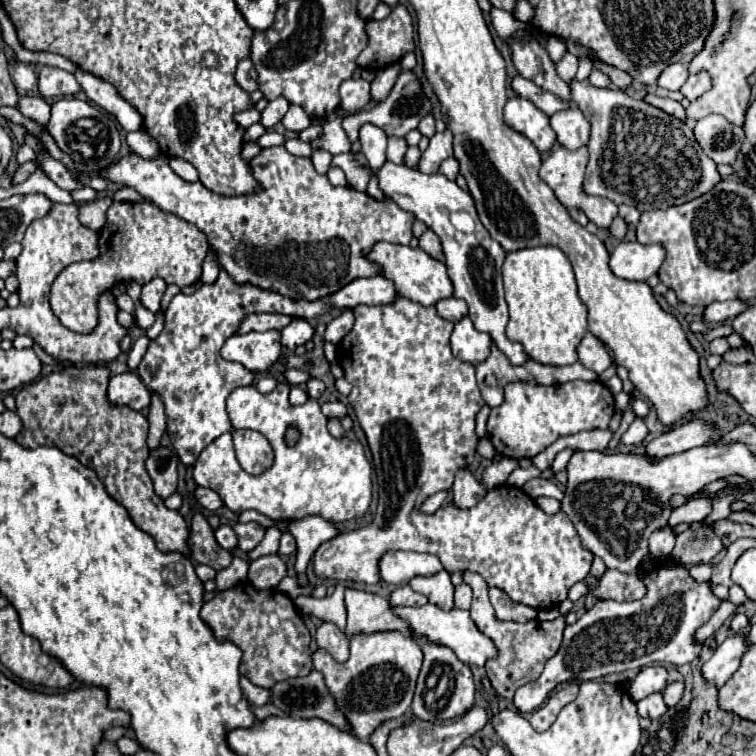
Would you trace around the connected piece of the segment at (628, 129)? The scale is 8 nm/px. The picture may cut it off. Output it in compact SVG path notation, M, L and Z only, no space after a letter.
M572 80L570 88L572 88L572 98L576 106L592 124L590 142L588 142L590 162L584 178L584 190L588 194L606 196L616 204L636 206L640 212L646 212L646 210L668 208L668 206L694 200L710 192L720 182L716 164L700 150L700 144L696 142L686 122L672 118L670 114L646 104L644 100L634 100L622 90L608 90L608 88L600 90L590 86L588 82L578 82L578 80Z

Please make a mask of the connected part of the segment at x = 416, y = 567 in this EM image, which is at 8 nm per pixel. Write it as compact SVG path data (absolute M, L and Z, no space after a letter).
M390 550L380 558L380 578L392 584L408 584L414 576L430 576L442 570L442 564L432 554Z

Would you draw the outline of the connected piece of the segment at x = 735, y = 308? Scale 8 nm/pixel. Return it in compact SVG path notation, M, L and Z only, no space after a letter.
M728 300L728 302L714 302L704 310L704 320L718 324L724 320L732 320L736 318L736 314L742 314L744 310L748 310L748 302L744 300Z

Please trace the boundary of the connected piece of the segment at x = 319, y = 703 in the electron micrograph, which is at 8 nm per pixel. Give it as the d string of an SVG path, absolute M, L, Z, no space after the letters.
M312 670L308 676L288 678L284 682L274 684L274 688L270 688L270 702L292 718L320 718L320 720L324 720L324 722L340 728L340 730L348 730L346 718L336 710L334 700L324 686L324 676L316 670Z

